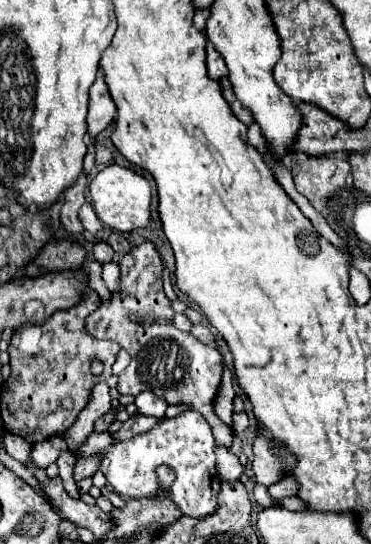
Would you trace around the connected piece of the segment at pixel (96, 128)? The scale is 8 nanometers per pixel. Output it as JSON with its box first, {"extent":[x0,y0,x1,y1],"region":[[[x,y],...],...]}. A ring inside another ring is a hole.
{"extent":[87,74,117,138],"region":[[[101,74],[93,82],[89,96],[91,96],[91,102],[89,102],[89,116],[87,116],[87,132],[91,138],[97,138],[113,122],[117,112]]]}

